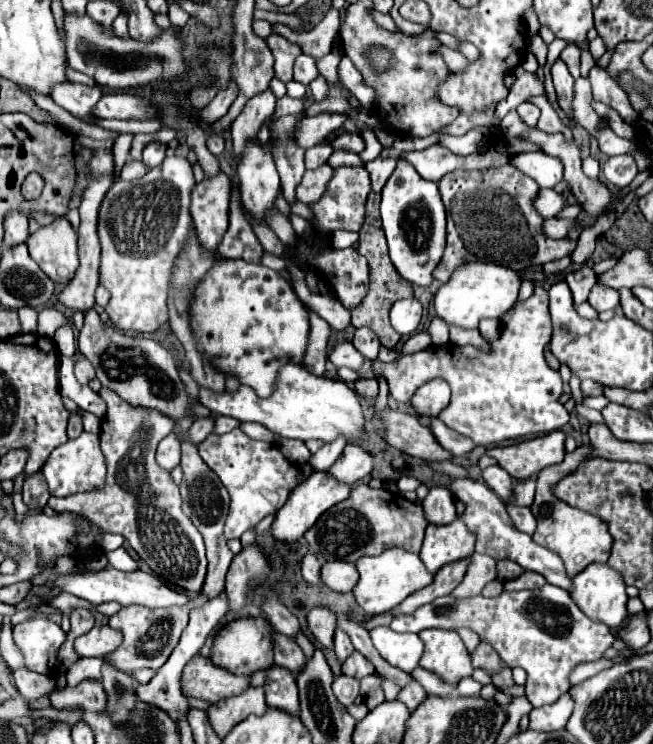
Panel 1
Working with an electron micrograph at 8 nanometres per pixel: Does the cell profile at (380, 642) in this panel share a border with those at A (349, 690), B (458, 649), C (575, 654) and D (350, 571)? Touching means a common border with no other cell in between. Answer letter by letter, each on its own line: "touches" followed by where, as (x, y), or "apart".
A: apart
B: touches (423, 647)
C: touches (400, 632)
D: apart

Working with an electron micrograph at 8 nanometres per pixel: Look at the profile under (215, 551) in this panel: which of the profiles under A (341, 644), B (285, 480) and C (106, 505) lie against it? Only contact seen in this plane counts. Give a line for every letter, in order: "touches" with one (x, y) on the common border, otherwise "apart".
A: apart
B: touches (222, 485)
C: touches (200, 535)

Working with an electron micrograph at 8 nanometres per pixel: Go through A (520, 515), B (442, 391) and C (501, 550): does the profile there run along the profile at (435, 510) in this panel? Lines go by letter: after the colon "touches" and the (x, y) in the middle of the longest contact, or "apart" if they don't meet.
A: apart
B: apart
C: touches (451, 493)

